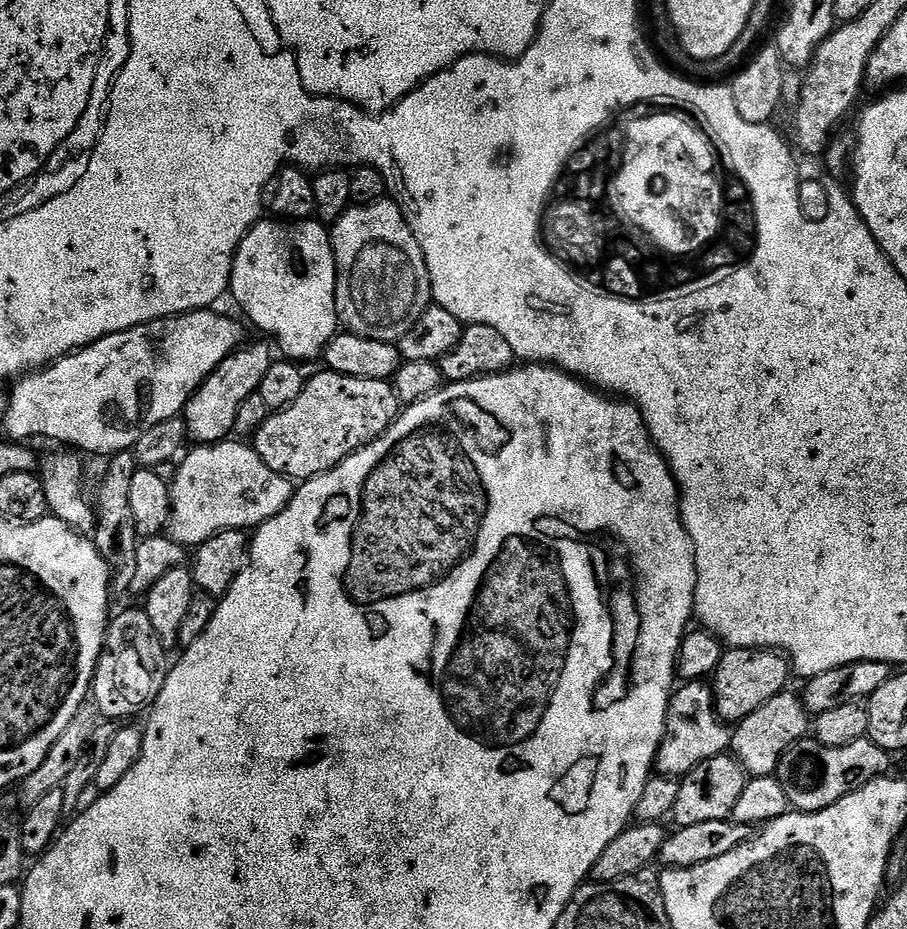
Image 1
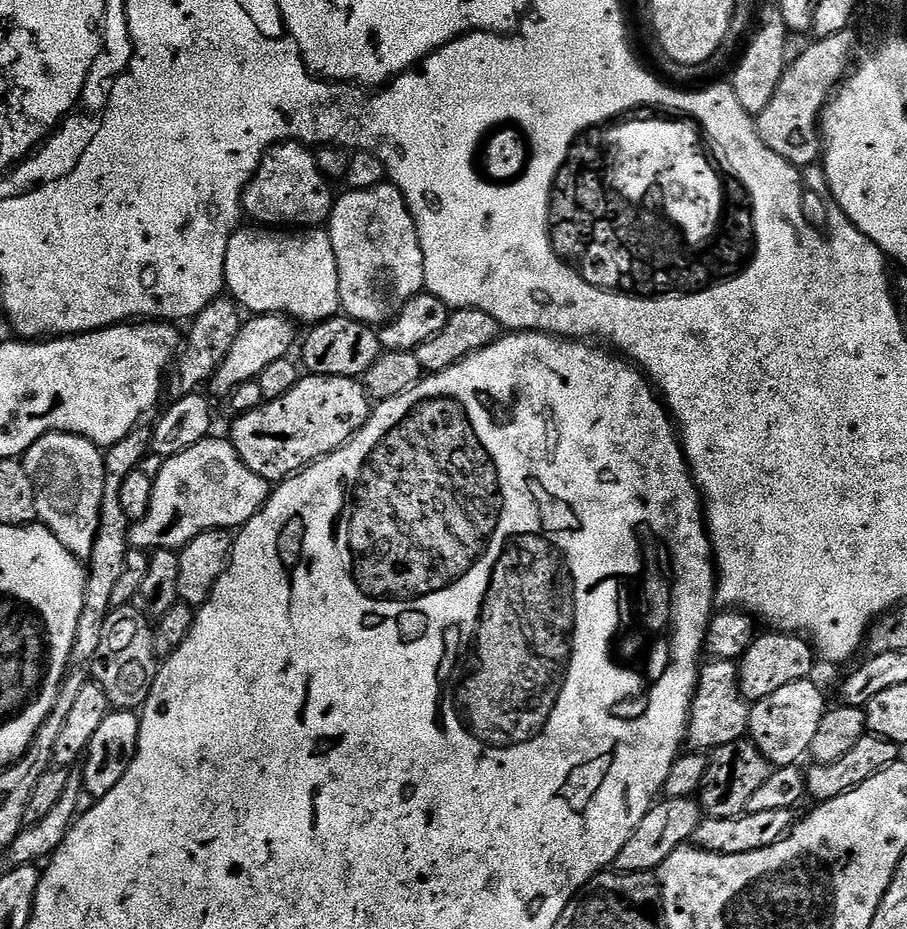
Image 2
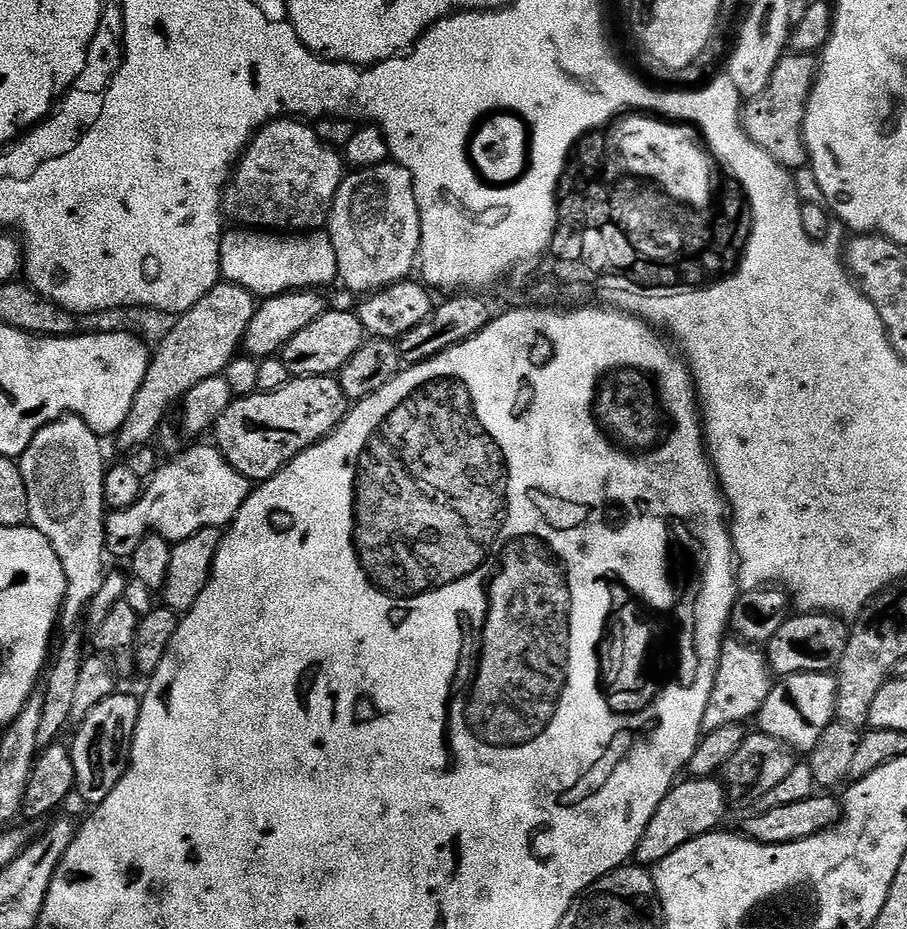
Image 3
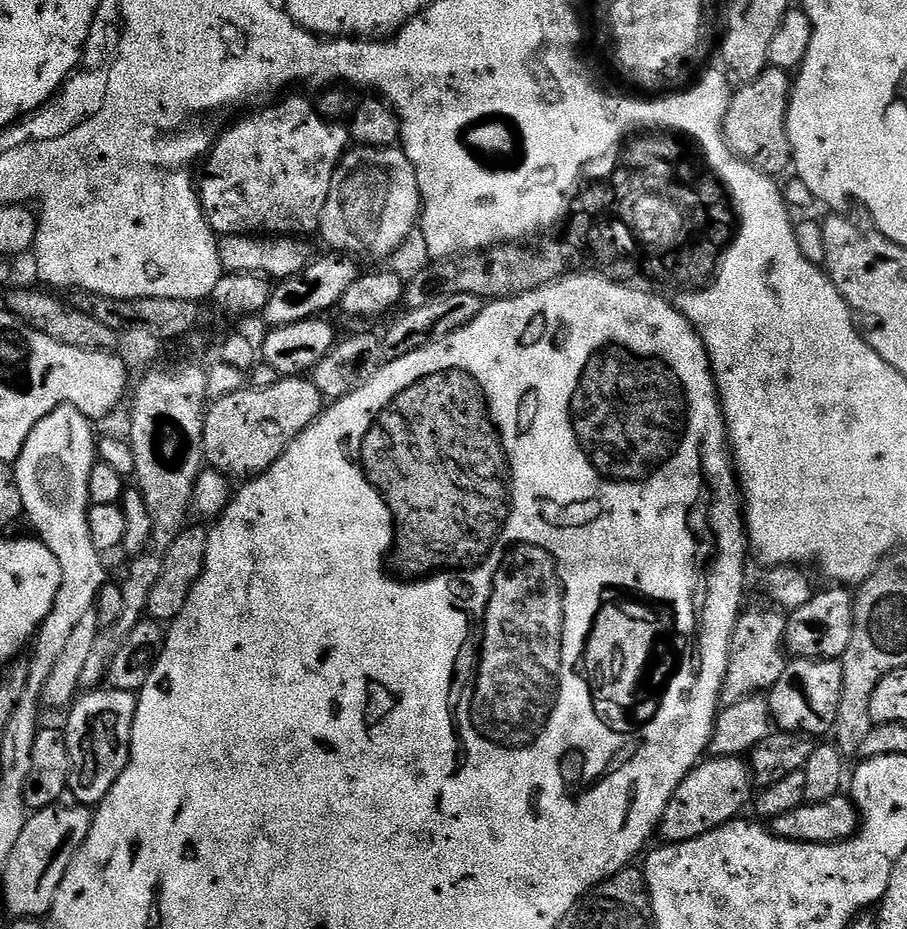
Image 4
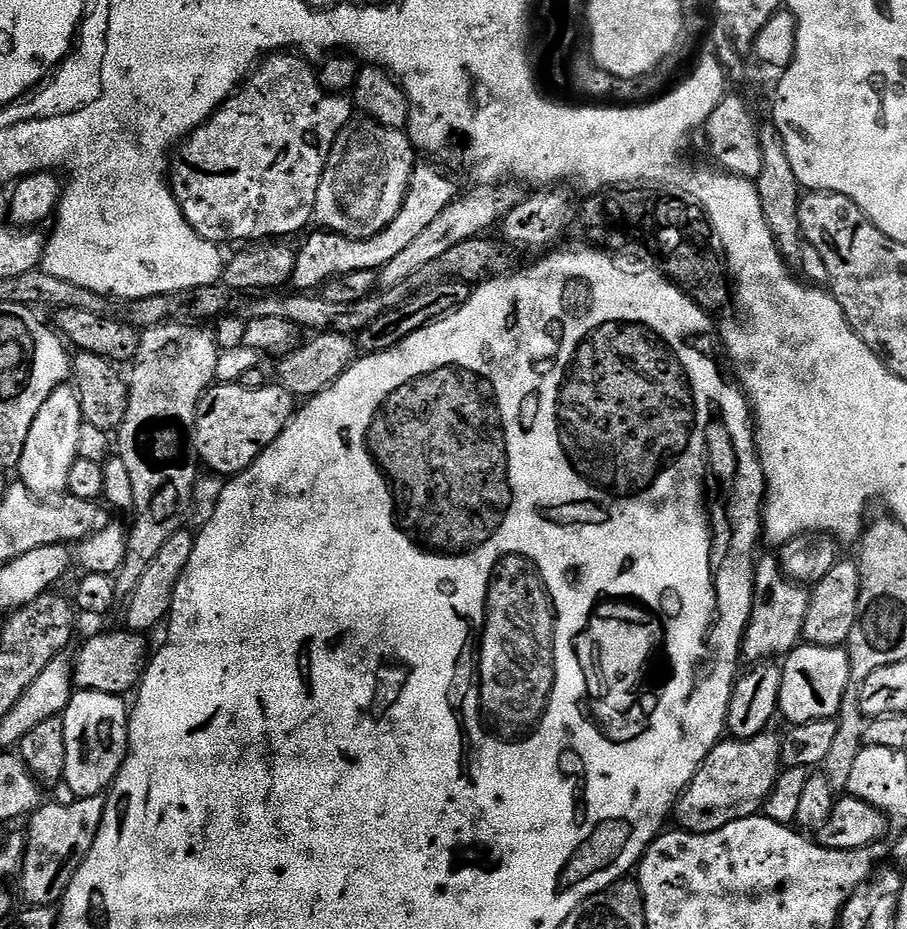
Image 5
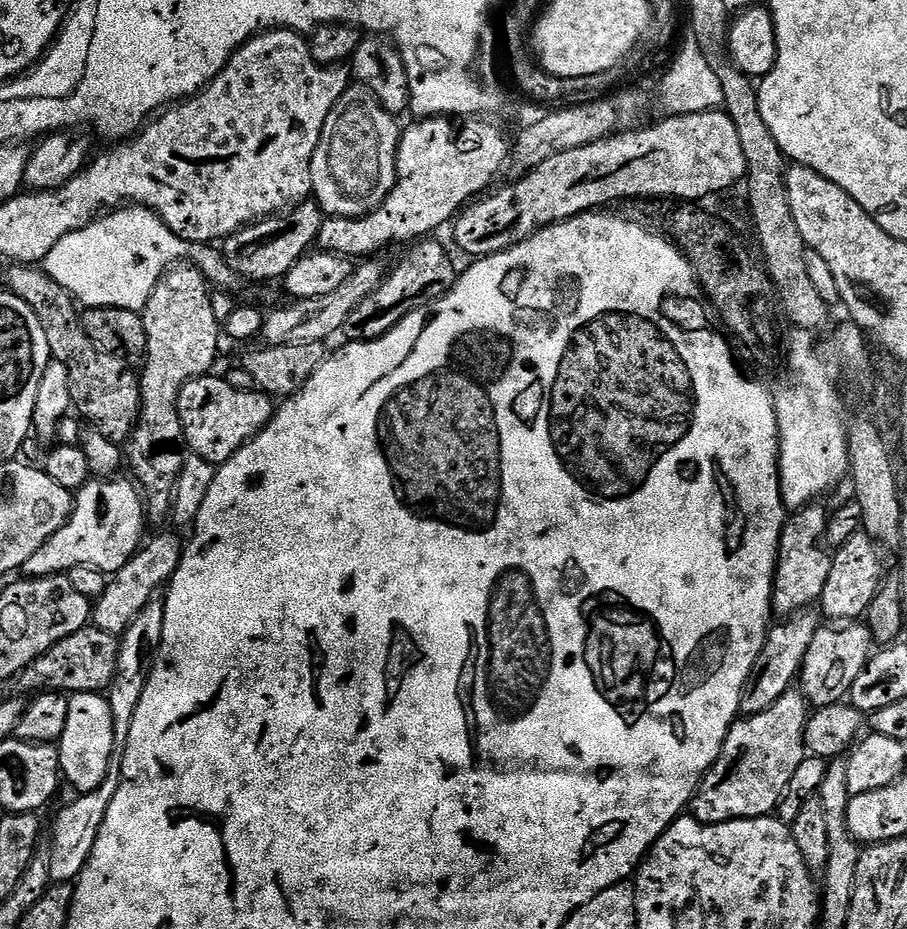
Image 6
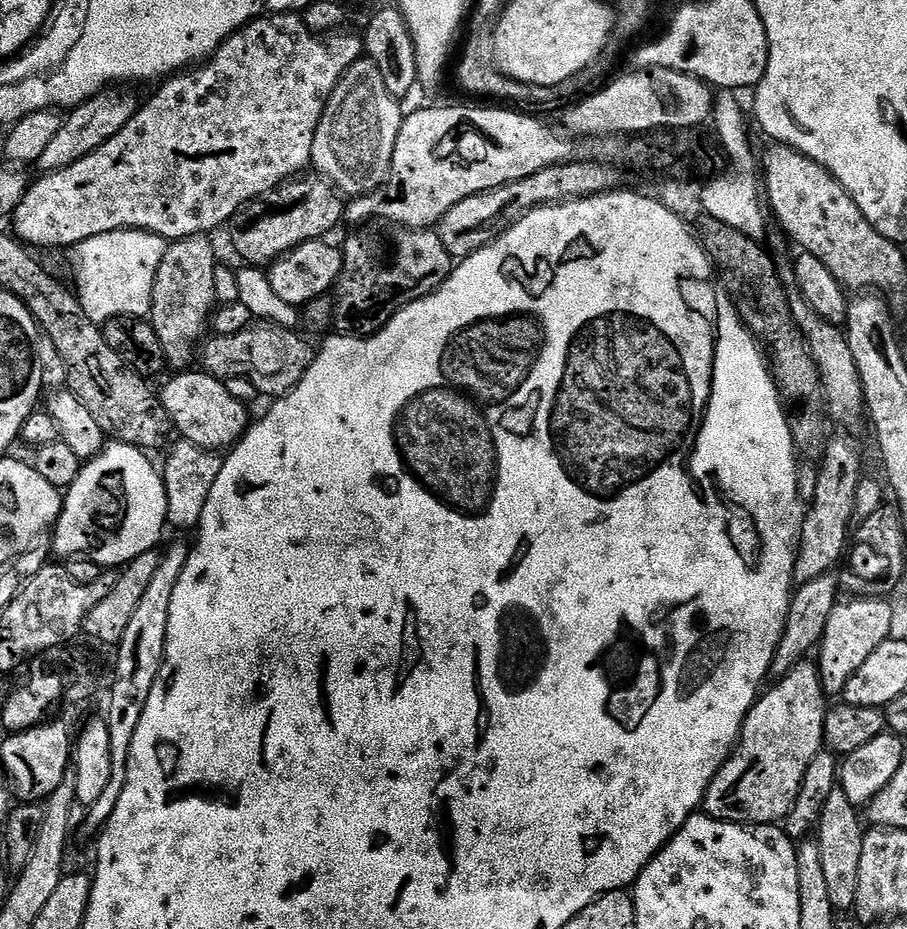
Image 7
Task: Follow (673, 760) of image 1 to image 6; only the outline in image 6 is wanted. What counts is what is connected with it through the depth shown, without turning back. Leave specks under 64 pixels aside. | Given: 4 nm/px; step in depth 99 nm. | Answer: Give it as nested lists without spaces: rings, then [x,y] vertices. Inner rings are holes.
[[[813,502],[806,508],[793,511],[784,521],[780,559],[776,561],[776,578],[772,587],[772,610],[777,617],[787,618],[811,609],[819,601],[822,590],[826,590],[833,553],[824,541],[828,534],[830,512],[822,505]]]

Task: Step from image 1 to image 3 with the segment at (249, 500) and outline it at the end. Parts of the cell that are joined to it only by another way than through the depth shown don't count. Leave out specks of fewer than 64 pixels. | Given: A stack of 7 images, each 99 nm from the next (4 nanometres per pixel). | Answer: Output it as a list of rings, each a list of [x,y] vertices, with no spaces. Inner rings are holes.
[[[211,443],[200,444],[197,448],[192,448],[188,453],[177,455],[169,464],[164,464],[152,476],[152,481],[147,481],[146,487],[140,493],[140,501],[126,510],[117,512],[109,511],[104,522],[104,546],[109,557],[124,556],[130,558],[138,546],[138,542],[149,534],[161,536],[169,542],[185,540],[190,538],[190,534],[198,534],[198,530],[203,528],[227,529],[238,510],[246,502],[250,491],[250,482],[226,458],[220,449]]]

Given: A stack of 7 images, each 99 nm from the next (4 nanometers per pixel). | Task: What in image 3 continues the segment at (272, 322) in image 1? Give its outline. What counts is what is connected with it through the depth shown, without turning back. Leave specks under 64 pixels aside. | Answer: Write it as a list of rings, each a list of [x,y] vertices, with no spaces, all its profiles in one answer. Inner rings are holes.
[[[271,230],[225,231],[220,238],[220,275],[257,298],[281,296],[283,292],[320,290],[323,284],[336,284],[336,255],[323,231],[303,234],[277,234]]]

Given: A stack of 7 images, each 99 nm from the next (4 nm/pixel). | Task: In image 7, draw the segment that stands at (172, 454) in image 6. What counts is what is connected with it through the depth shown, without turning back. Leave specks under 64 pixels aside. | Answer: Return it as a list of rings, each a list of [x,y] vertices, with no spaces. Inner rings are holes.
[[[202,235],[171,241],[165,247],[162,266],[156,268],[156,277],[152,283],[150,323],[161,340],[167,367],[172,370],[184,370],[191,365],[188,363],[194,360],[198,341],[205,335],[204,328],[206,332],[217,303],[214,270],[218,259],[215,246],[208,240],[211,239],[207,235]]]

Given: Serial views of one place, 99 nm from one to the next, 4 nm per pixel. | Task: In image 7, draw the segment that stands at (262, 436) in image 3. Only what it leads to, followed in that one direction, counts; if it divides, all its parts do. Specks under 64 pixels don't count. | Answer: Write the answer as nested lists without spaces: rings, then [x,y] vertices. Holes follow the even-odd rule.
[[[180,370],[164,384],[164,389],[159,389],[158,395],[160,405],[166,410],[166,414],[172,419],[172,427],[183,439],[211,450],[228,450],[239,441],[240,437],[248,431],[250,419],[248,420],[249,405],[238,398],[234,398],[224,385],[224,380],[210,375],[203,370]]]

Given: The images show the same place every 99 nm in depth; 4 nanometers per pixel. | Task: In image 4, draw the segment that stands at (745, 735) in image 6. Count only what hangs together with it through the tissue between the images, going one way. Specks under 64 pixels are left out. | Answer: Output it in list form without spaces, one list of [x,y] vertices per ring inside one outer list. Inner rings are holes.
[[[717,756],[705,759],[692,768],[678,790],[674,790],[660,820],[659,839],[665,844],[681,844],[702,834],[710,834],[710,830],[718,830],[723,824],[737,819],[747,804],[749,807],[753,796],[752,769],[741,757]]]

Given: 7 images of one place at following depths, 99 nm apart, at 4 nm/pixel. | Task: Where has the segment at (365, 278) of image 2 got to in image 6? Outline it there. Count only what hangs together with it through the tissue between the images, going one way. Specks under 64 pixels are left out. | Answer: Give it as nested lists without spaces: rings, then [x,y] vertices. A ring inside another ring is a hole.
[[[349,86],[344,92],[344,97],[334,106],[334,110],[330,114],[330,118],[326,118],[326,126],[322,130],[322,138],[318,142],[318,150],[314,150],[314,158],[312,159],[312,196],[315,203],[319,204],[320,211],[325,217],[346,218],[353,220],[359,216],[368,216],[374,210],[378,210],[378,206],[382,206],[382,202],[386,202],[386,198],[390,194],[390,190],[394,190],[396,185],[396,151],[400,145],[401,125],[396,125],[397,117],[393,113],[387,112],[377,100],[372,97],[372,92],[359,86]]]

